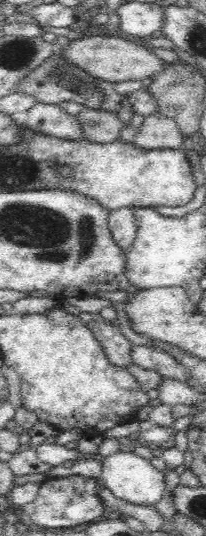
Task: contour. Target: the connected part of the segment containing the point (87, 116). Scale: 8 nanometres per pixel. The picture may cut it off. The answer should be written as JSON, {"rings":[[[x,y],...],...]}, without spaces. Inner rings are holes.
{"rings":[[[83,107],[75,119],[80,123],[84,140],[107,144],[120,140],[124,125],[117,114],[112,111]]]}

